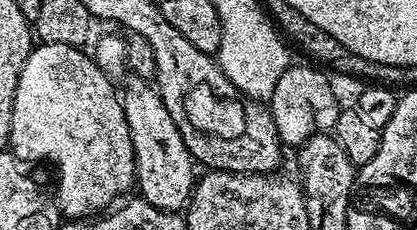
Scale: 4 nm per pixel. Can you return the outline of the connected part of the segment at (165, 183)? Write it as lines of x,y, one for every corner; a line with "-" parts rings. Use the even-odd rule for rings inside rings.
133,74
125,77
126,85
121,85
122,109
128,122
134,151
134,178
141,199
165,212
178,212
185,209
196,183
196,161
190,155
184,138
168,114
162,96
151,81

